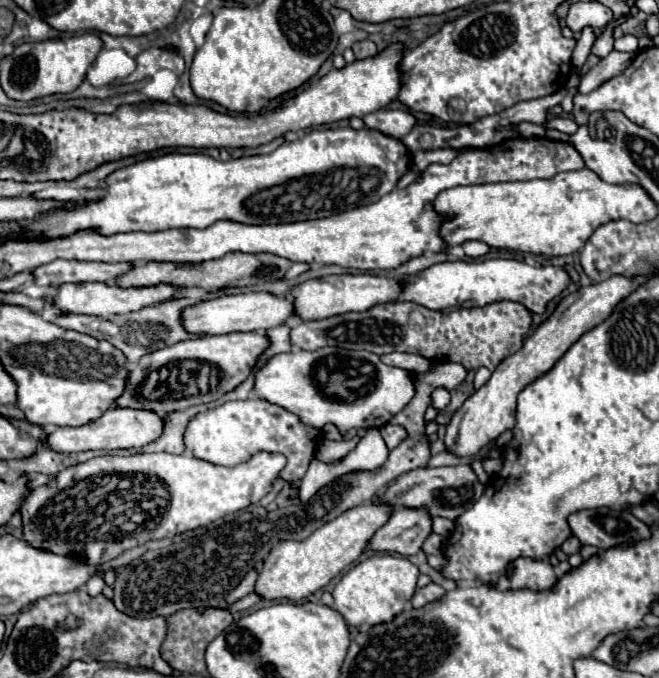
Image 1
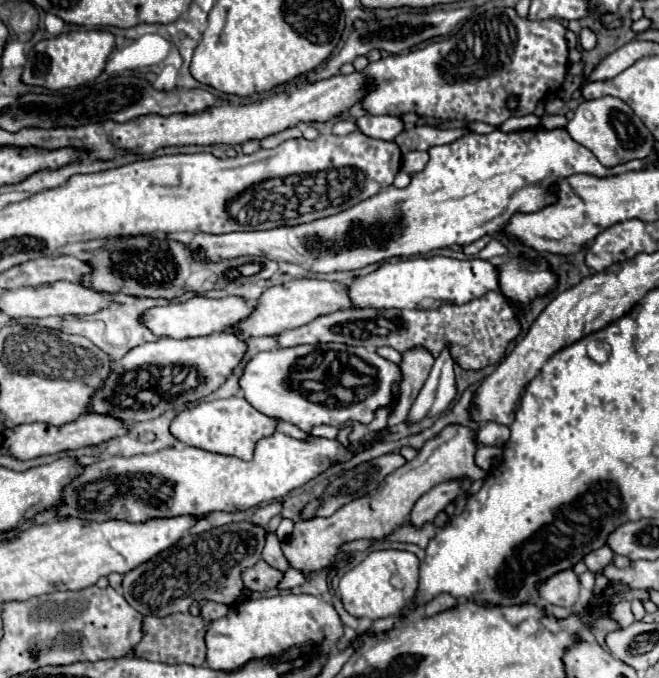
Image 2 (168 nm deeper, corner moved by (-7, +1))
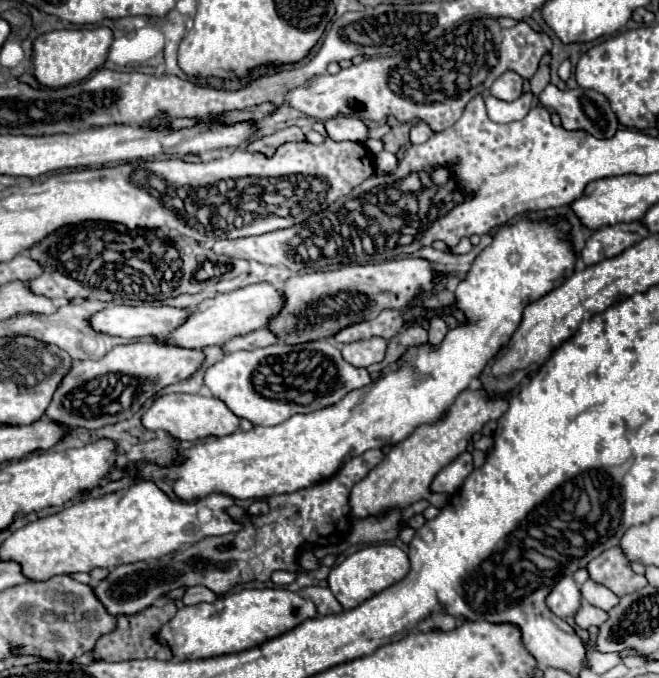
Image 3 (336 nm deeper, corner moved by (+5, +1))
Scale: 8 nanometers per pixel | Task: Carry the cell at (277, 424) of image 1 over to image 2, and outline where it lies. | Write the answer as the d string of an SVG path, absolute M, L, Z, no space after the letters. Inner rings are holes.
M236 395L226 400L212 400L212 402L200 402L184 412L180 412L172 426L170 432L184 442L186 446L194 446L206 452L214 454L224 454L224 456L236 456L240 460L250 460L254 446L260 438L268 438L276 432L278 418L266 416L258 412L244 396Z

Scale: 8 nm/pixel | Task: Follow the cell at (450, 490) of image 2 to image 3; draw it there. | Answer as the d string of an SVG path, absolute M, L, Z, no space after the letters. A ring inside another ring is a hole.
M462 452L454 462L450 462L444 470L438 472L438 476L432 482L432 492L454 494L462 486L462 482L466 480L466 476L472 470L474 470L472 454L470 452Z

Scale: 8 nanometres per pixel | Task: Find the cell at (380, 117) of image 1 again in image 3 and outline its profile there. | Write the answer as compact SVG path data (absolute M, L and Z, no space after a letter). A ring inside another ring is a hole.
M334 116L334 118L326 120L324 126L326 126L328 138L332 138L334 142L350 140L350 142L360 142L362 144L368 136L366 124L356 116Z

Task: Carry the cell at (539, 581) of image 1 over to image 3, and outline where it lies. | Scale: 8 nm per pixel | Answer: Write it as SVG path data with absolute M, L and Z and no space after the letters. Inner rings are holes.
M564 576L552 590L552 594L548 596L548 608L560 616L560 618L568 618L568 616L576 616L576 612L580 610L580 602L582 602L582 594L578 584L570 578Z

